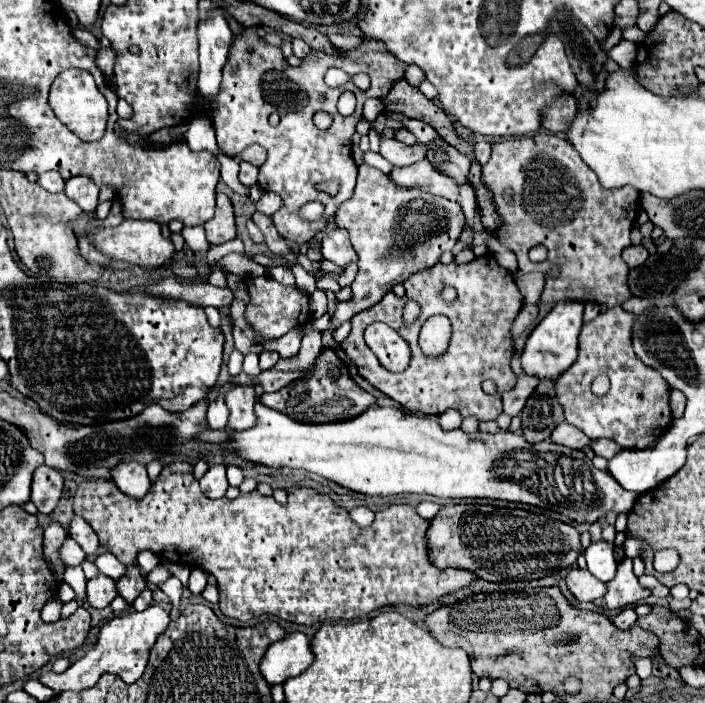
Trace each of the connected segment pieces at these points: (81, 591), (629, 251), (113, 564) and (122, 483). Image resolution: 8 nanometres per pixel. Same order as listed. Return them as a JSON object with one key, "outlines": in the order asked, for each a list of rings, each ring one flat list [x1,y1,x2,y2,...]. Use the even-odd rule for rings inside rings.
{"outlines":[[[69,566,69,568,65,570,65,574,63,574,63,580,75,590,77,602,83,604,83,602,87,600,87,596,85,596,85,576,83,576,81,566]],[[629,246,623,250,623,260,627,262,629,268,639,268,647,260,647,250,645,246]],[[103,552,103,554,97,554,95,556,95,566,99,568,99,572,103,572,105,576,117,580,117,576,121,576,125,572,123,564,111,554,111,552]],[[119,464,119,468,115,468,111,476,113,482,131,498,143,498,151,488,147,470,141,464]]]}

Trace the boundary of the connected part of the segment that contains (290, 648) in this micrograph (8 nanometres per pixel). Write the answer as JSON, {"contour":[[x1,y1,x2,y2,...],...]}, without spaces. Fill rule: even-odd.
{"contour":[[287,632,285,638,267,648,261,660,261,672,263,678,273,686,285,682,287,678,299,676,313,660,315,654,309,638,303,632]]}

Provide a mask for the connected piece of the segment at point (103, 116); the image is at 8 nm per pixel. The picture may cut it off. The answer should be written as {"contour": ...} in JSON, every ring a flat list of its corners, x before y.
{"contour":[[69,68,63,70,49,92,49,106,55,112,55,116,79,138,83,140,99,140,105,134,105,124,107,124,107,100,105,96,97,90,93,76,87,70,81,68]]}

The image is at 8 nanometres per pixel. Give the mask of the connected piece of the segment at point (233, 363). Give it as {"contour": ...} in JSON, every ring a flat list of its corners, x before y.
{"contour":[[233,348,233,352,229,354,229,362,227,362,229,374,231,374,231,376,239,374,239,372,241,372,241,364,243,364,243,354,241,354,237,348]]}

